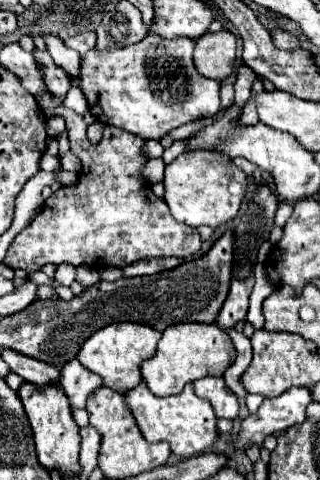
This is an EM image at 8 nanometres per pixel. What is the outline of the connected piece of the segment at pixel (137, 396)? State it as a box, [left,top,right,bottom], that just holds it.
[126,383,218,457]

